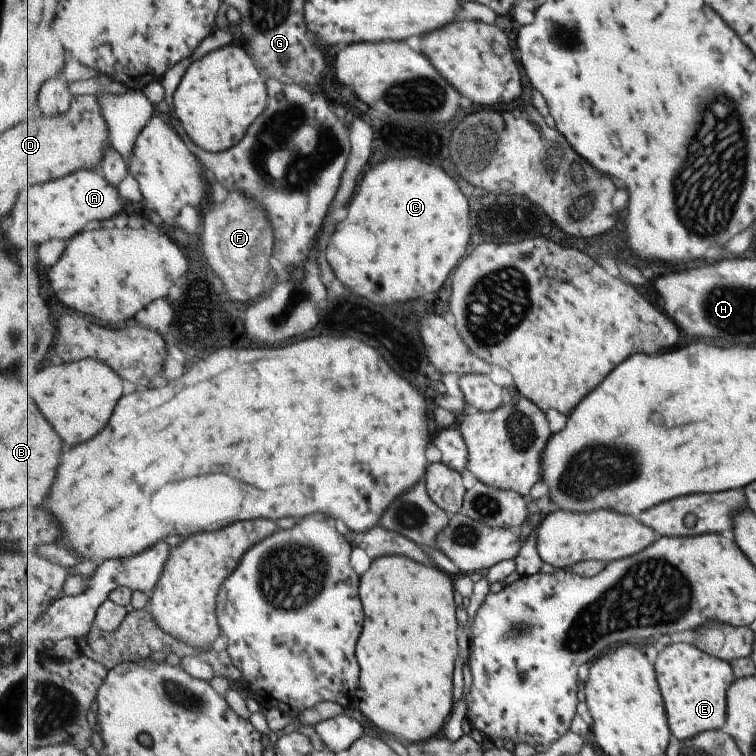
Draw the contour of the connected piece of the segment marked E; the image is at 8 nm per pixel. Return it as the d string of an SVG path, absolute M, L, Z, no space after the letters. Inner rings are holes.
M675 639L656 654L657 678L664 696L672 735L679 741L721 729L728 716L728 690L736 679L729 661L711 656L689 639Z

